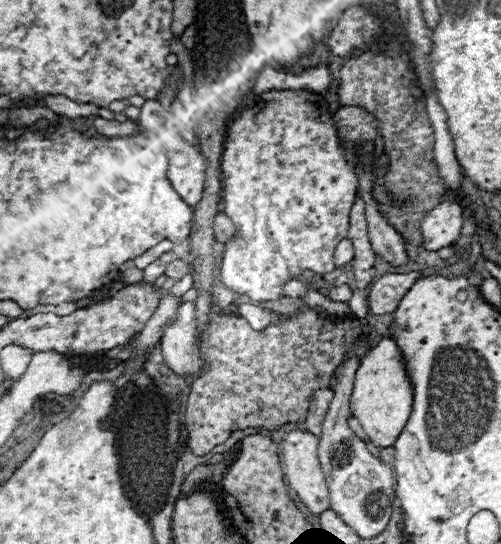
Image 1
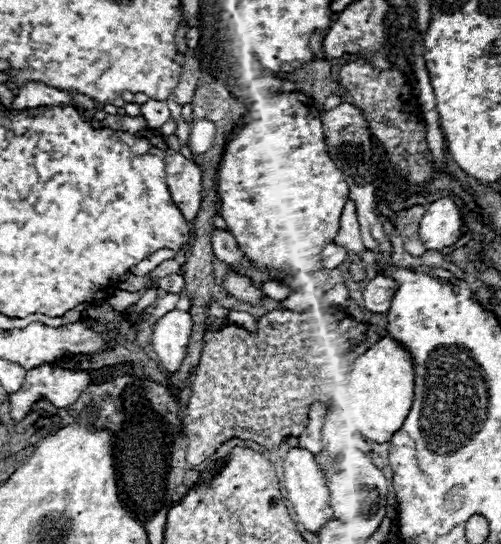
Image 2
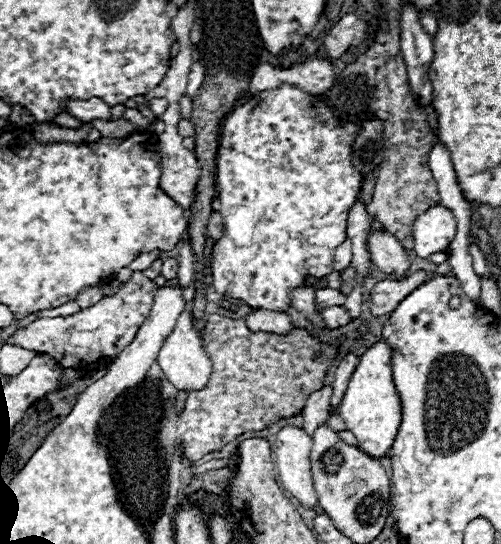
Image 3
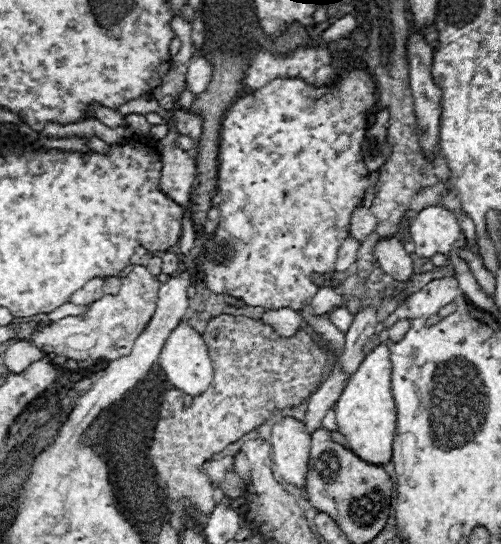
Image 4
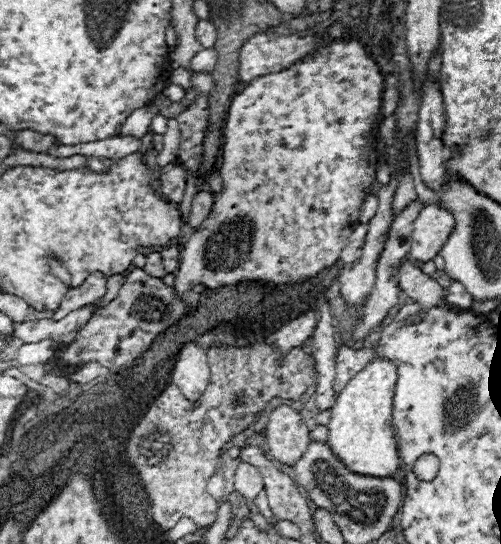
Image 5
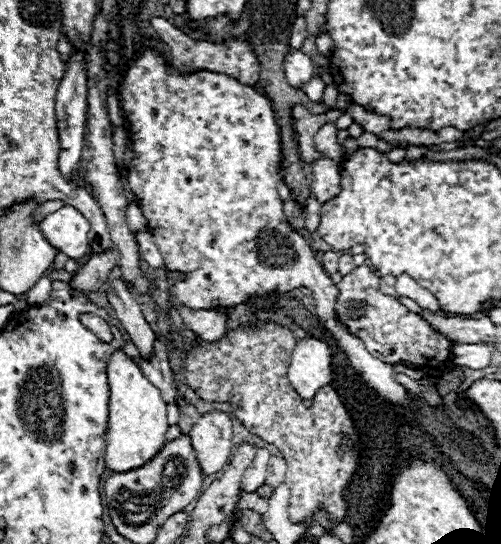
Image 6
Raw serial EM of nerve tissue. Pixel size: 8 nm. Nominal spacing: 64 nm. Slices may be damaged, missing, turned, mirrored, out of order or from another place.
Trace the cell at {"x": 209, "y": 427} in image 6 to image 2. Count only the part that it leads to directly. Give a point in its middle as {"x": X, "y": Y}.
{"x": 305, "y": 485}

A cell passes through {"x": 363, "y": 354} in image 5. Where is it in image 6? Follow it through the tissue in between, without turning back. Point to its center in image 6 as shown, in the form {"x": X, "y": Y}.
{"x": 157, "y": 369}

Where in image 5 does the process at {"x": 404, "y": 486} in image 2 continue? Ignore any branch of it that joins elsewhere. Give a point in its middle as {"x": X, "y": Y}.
{"x": 456, "y": 398}

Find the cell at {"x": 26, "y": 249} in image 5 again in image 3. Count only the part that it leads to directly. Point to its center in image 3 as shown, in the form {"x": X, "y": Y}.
{"x": 45, "y": 221}

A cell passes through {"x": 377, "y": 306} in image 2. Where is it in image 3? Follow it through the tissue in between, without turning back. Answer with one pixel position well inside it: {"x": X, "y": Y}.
{"x": 385, "y": 298}

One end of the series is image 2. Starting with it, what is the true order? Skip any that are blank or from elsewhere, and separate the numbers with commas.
2, 1, 3, 4, 6, 5

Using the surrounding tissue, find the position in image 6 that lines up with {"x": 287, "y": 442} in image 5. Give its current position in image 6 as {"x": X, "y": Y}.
{"x": 213, "y": 442}

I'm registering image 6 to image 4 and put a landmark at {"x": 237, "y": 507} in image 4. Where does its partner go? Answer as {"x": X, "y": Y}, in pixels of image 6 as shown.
{"x": 263, "y": 507}

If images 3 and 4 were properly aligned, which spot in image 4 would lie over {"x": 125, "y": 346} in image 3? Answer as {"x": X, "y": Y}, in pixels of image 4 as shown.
{"x": 125, "y": 346}

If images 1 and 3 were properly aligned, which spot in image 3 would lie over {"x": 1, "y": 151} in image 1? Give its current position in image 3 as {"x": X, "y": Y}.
{"x": 6, "y": 147}

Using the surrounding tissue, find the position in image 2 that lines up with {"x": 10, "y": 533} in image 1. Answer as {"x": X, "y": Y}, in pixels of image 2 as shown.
{"x": 6, "y": 541}

